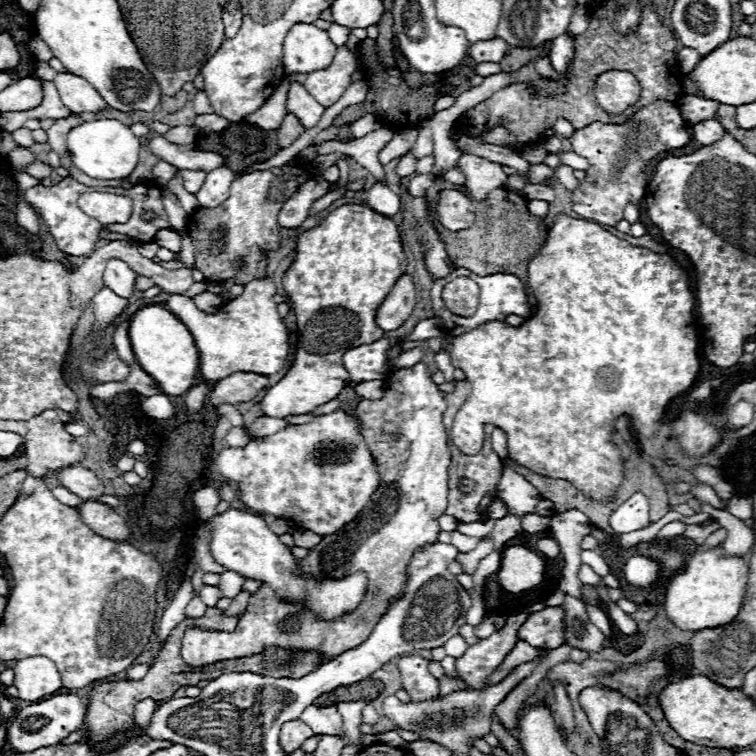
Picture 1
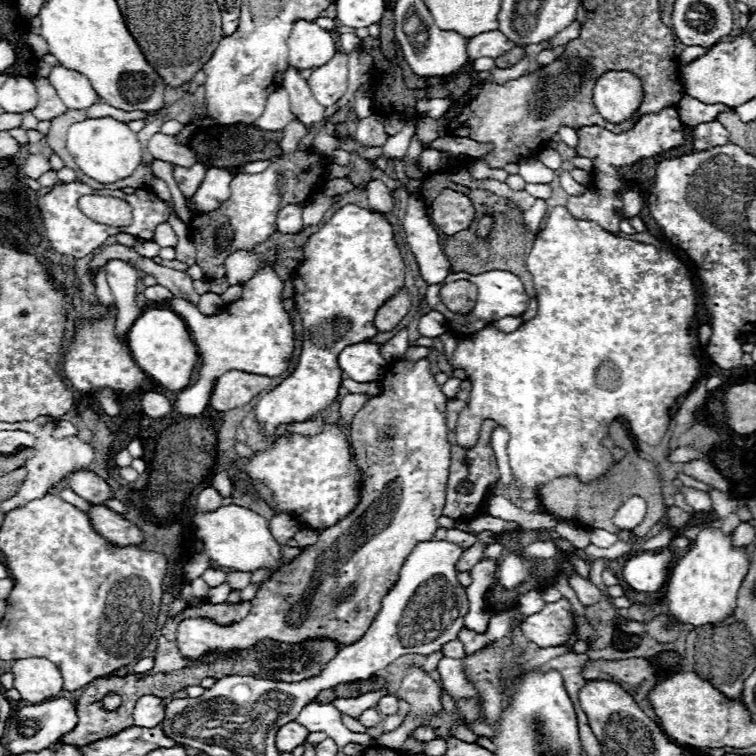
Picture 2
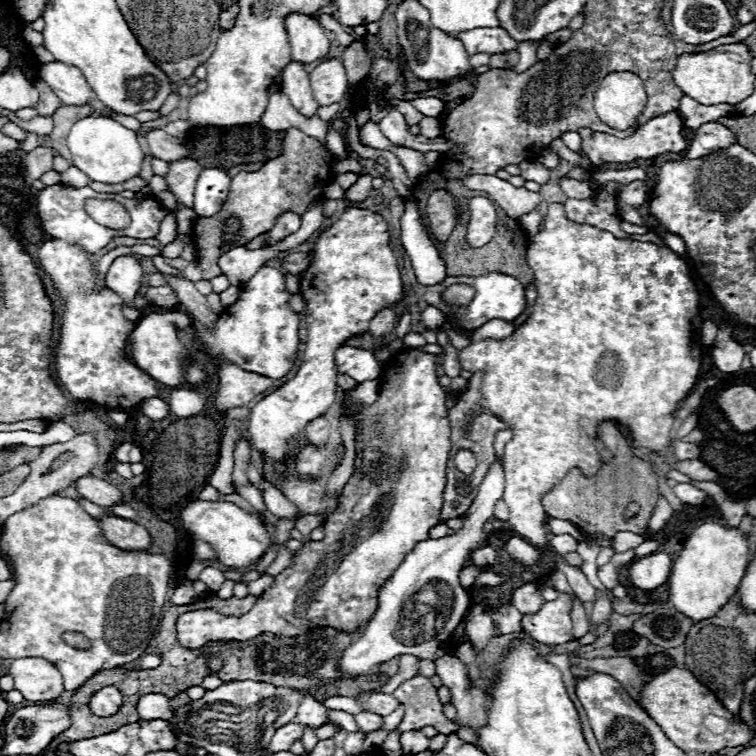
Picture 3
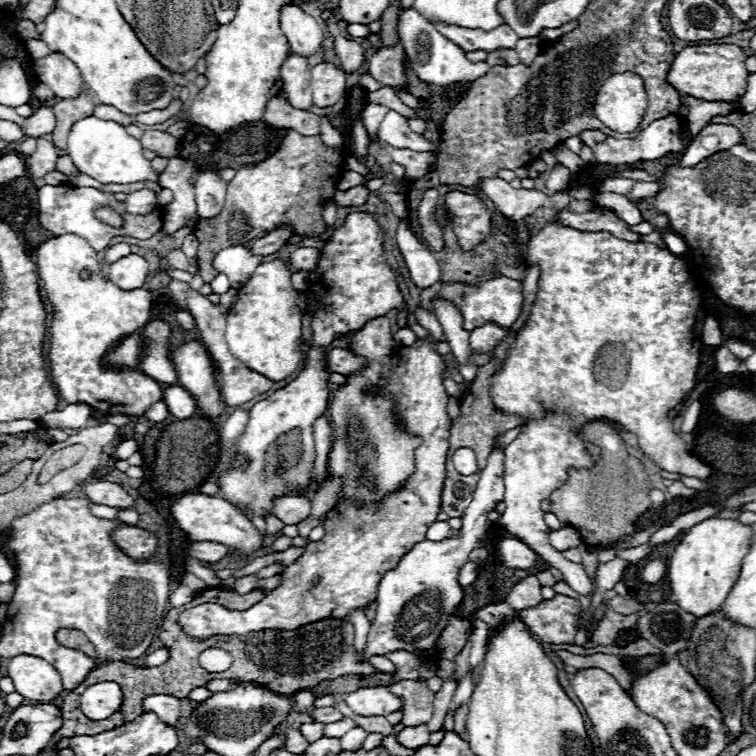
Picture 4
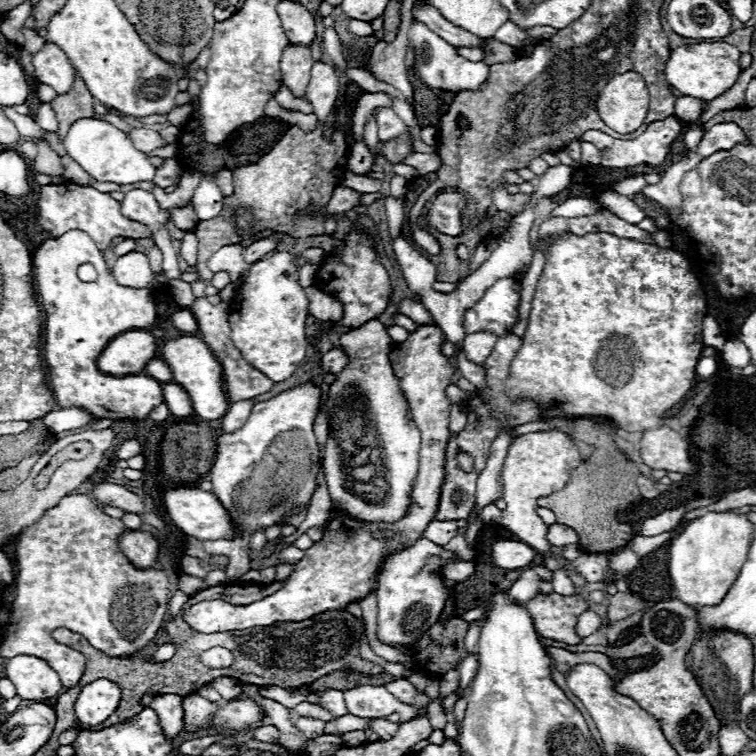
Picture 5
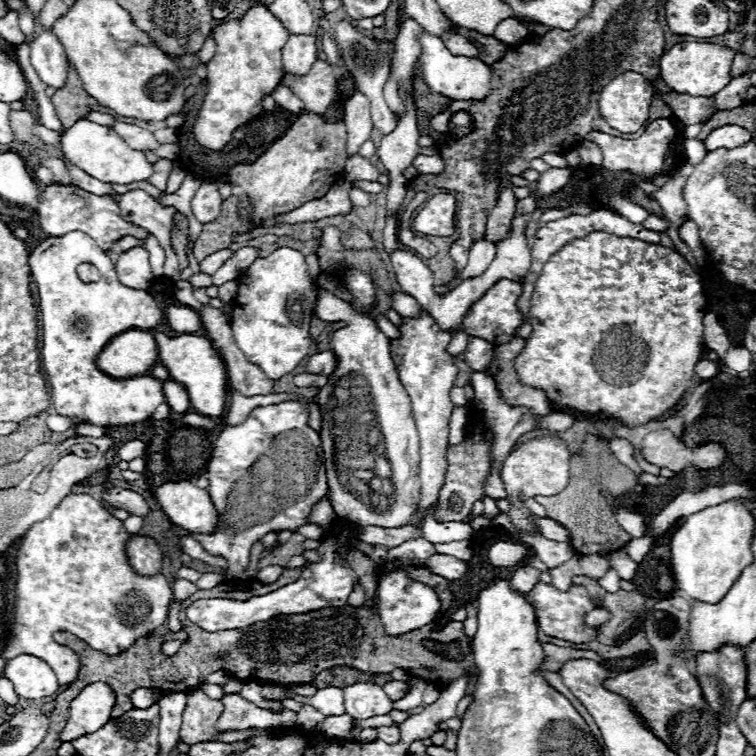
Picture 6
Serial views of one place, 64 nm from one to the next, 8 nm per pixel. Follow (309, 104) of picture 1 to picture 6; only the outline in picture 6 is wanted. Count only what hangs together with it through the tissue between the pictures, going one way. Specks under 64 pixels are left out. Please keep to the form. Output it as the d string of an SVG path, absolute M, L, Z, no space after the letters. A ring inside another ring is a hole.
M288 34L286 46L282 48L282 66L284 72L292 74L306 74L314 60L318 60L318 46L316 46L316 36L314 34Z

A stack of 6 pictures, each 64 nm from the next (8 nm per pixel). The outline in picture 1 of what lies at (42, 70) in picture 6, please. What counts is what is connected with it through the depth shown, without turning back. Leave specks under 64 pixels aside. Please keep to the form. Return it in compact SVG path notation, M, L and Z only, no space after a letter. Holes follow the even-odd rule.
M58 72L52 82L56 84L64 106L72 112L96 112L106 106L102 96L82 76Z

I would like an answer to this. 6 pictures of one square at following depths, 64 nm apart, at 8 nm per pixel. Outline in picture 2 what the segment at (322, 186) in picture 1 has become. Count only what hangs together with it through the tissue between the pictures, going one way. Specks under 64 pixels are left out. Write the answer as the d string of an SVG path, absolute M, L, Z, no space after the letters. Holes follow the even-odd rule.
M288 204L278 212L276 218L276 232L280 234L296 234L302 230L302 206Z

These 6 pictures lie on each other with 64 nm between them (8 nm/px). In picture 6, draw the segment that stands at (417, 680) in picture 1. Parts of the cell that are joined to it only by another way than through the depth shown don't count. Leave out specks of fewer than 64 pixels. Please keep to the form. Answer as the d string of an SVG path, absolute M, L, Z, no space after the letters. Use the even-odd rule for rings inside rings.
M392 680L392 682L384 684L382 690L388 694L390 700L400 700L400 698L404 698L408 694L408 684L402 682L402 680Z

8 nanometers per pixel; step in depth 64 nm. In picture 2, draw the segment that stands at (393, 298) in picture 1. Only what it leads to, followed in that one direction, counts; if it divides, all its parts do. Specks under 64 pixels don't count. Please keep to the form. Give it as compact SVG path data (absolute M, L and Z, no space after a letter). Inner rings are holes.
M402 288L392 300L388 300L378 312L376 312L376 318L374 318L374 326L378 332L388 332L392 330L406 314L408 314L408 308L410 308L410 296L406 294L406 290Z

